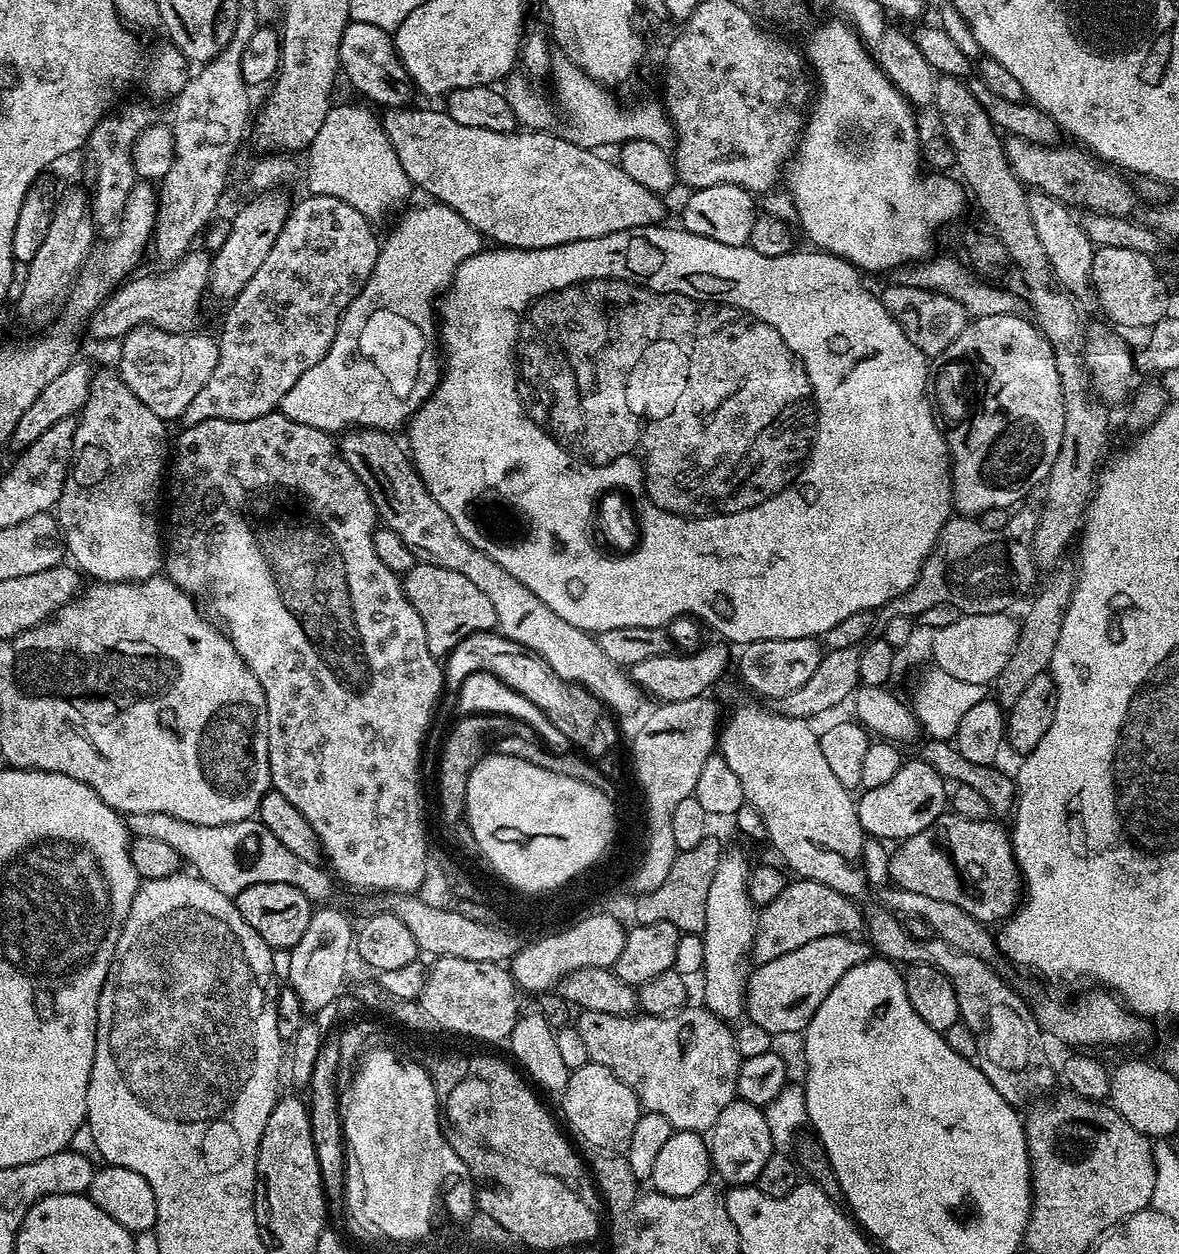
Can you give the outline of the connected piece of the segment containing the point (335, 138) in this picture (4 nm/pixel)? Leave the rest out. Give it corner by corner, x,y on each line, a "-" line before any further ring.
339,104
329,108
326,122
322,122
322,130
318,130
307,149
307,191
313,196
342,198
342,202
350,202
350,206
354,206
354,210
358,210
367,220
376,222
379,216
386,215
407,198
410,181
406,170
402,170
402,162
398,162
398,154
394,154
394,146
390,146
386,138
381,117
356,104

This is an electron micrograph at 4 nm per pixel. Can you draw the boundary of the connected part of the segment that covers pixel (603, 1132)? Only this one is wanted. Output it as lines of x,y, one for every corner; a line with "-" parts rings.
589,1063
571,1069
568,1085
562,1093
564,1116
568,1124
589,1144
604,1154
624,1154
630,1146
630,1134
638,1126
641,1114
640,1099
618,1079
610,1069
601,1064

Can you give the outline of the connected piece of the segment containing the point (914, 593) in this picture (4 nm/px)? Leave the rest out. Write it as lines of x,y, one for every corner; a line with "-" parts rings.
1023,508
1016,510
1021,512
1013,511
1013,516
1000,529
987,528
979,524
979,519
963,514
953,515
936,539
934,550
928,555
928,563
924,565
916,585
897,600
888,603
888,616
919,618
923,612
940,608
943,604
957,608
957,613
966,616
1012,610
1032,587
1037,587
1038,565
1032,547
1040,512

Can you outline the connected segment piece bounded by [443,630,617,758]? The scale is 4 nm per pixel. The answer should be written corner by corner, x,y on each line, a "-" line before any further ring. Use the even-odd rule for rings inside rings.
499,631
476,632
458,642
458,646
454,646
454,650
448,653
443,670
444,683
452,690
457,690
467,676
475,672
496,675
502,683
532,702
565,735
567,743
579,749
585,757
604,756
616,744
617,721
601,704
600,699
582,685
558,678
558,674
550,670
542,657
523,648
518,642
500,635

